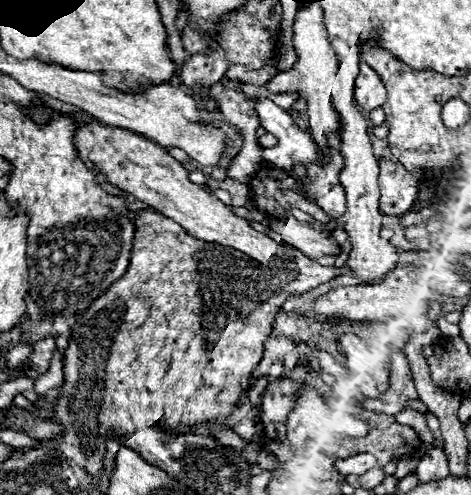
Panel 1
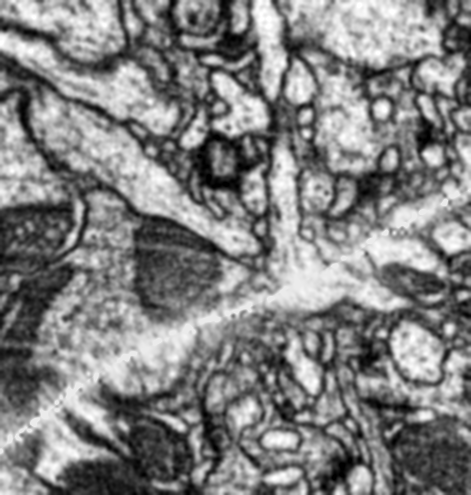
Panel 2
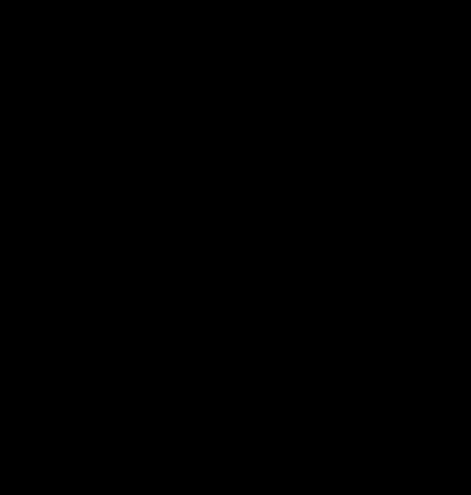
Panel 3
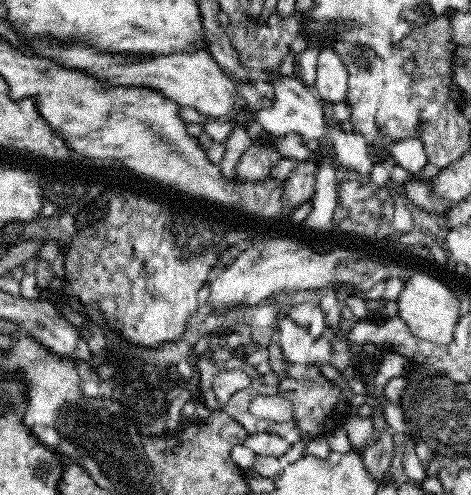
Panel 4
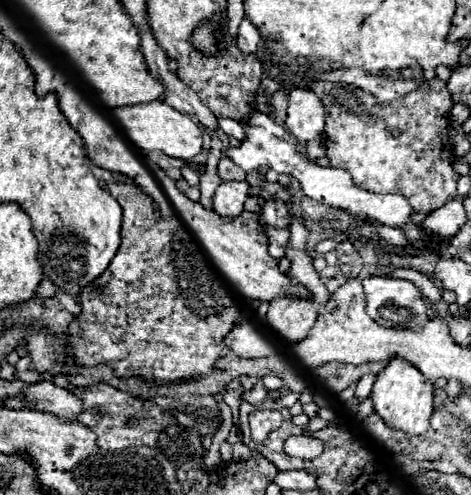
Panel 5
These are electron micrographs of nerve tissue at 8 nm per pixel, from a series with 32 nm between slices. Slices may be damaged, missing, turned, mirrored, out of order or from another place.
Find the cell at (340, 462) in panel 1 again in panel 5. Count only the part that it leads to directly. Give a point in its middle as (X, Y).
(295, 480)

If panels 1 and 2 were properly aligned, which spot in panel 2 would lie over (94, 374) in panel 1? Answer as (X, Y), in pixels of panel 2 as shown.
(28, 323)

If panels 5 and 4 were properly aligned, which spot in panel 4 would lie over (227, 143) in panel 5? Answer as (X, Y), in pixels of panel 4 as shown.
(260, 107)

